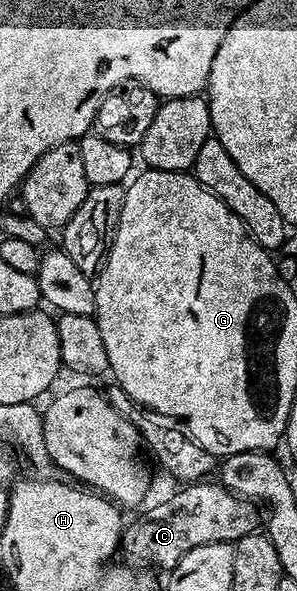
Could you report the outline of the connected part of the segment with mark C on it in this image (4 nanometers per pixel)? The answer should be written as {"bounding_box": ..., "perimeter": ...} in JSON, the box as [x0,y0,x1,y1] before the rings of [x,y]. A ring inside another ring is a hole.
{"bounding_box":[121,481,260,569],"perimeter":[[[199,481],[183,486],[183,491],[168,496],[163,503],[155,507],[147,506],[141,512],[143,515],[127,531],[125,528],[121,532],[121,554],[126,554],[130,558],[127,560],[134,565],[169,569],[176,566],[185,555],[192,553],[192,549],[200,549],[200,545],[233,545],[240,537],[255,534],[260,527],[259,504],[234,494],[221,482],[210,482]]]}

